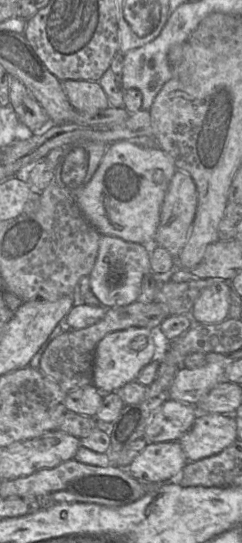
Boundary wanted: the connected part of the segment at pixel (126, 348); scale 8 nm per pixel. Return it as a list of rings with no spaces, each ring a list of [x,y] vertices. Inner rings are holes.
[[[130,327],[105,336],[97,345],[94,358],[92,385],[101,393],[116,392],[129,382],[136,381],[140,371],[149,365],[158,354],[159,336],[156,329]],[[140,336],[145,336],[147,344],[141,351],[134,351],[131,343]]]

